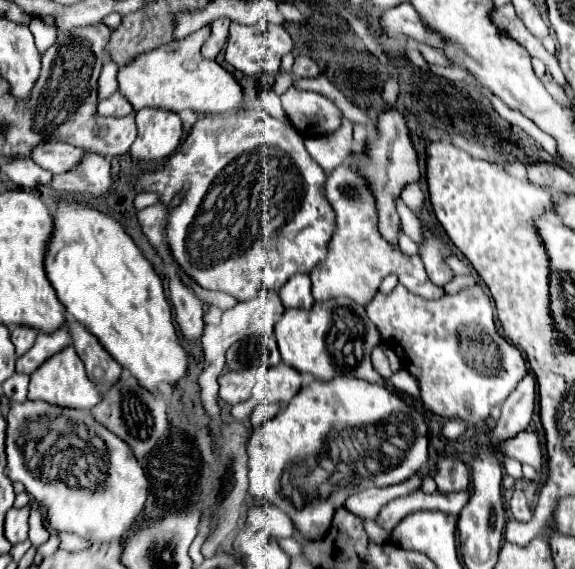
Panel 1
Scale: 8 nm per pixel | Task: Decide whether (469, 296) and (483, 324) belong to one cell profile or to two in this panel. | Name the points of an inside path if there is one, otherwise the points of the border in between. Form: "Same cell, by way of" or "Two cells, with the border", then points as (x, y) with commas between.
Same cell, by way of (485, 315)

